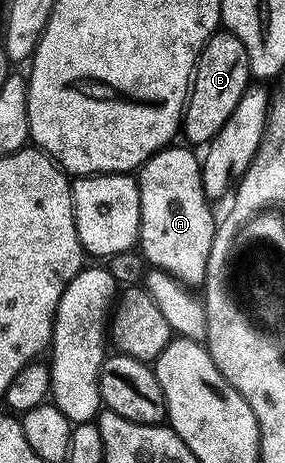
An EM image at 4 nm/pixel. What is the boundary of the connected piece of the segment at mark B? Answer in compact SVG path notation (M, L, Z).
M227 30L214 34L205 46L201 60L195 70L195 79L191 85L190 100L187 103L186 117L183 119L183 133L192 142L191 145L209 145L221 132L236 107L243 99L244 92L252 82L250 57L239 38Z

